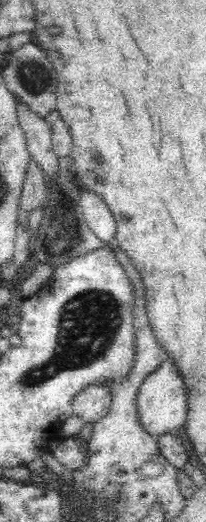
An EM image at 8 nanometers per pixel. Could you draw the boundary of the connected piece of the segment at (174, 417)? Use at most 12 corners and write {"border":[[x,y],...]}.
{"border":[[170,358],[145,377],[136,406],[158,437],[186,422],[185,382]]}

